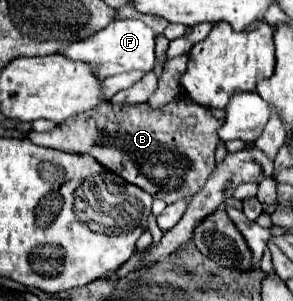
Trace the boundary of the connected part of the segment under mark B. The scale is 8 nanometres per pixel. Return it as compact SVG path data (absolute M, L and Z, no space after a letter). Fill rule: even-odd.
M182 89L180 93L166 105L166 107L150 107L148 103L138 105L114 105L104 103L90 115L90 119L68 119L66 123L54 127L48 133L36 133L30 131L28 139L36 145L58 149L58 151L70 151L70 153L88 153L94 159L98 159L106 169L114 171L122 179L126 179L132 185L138 185L146 193L150 193L154 199L162 199L164 203L174 203L184 197L192 197L198 193L208 175L214 171L214 151L216 143L220 141L216 131L222 125L206 107L194 103Z

